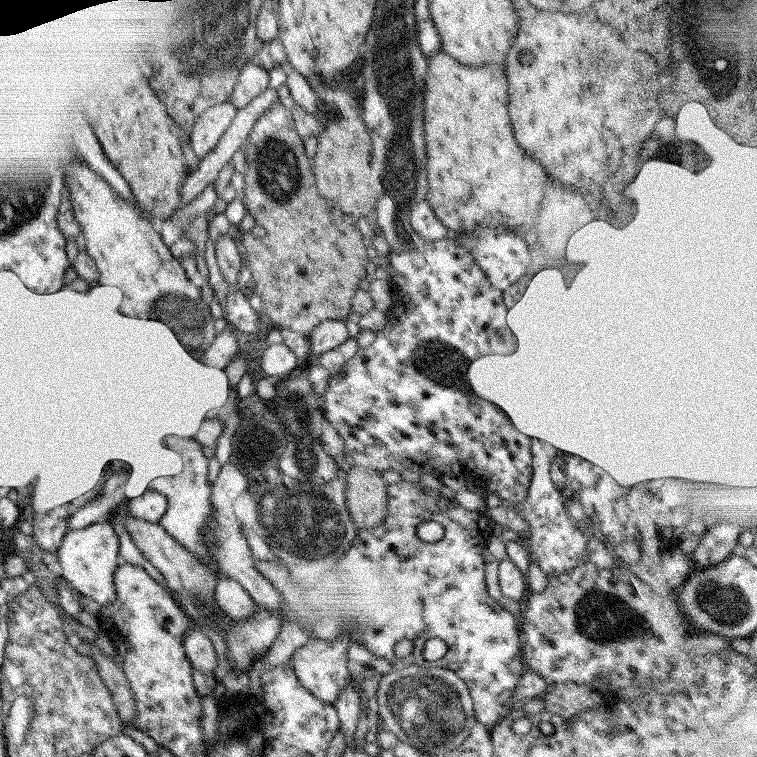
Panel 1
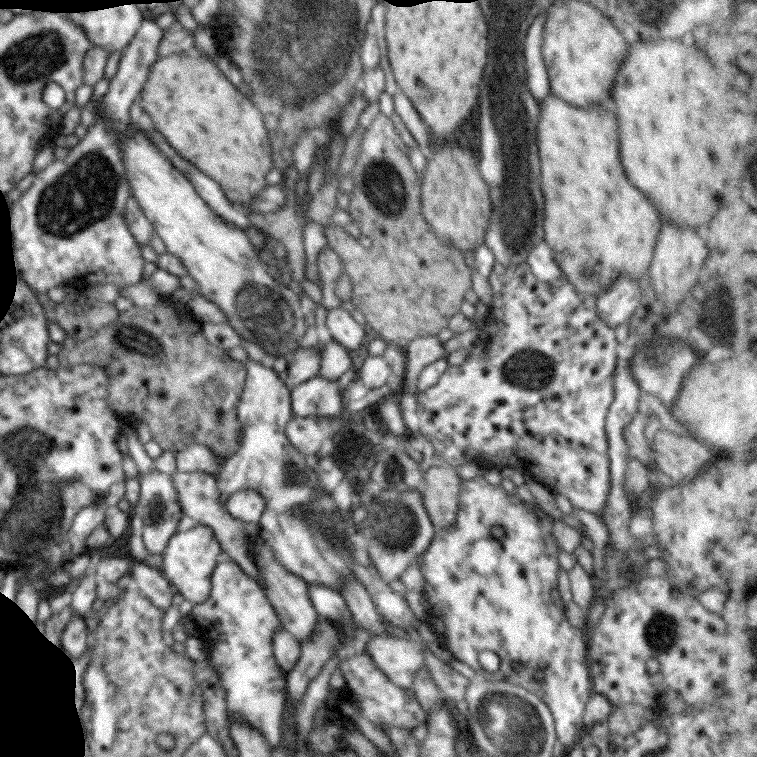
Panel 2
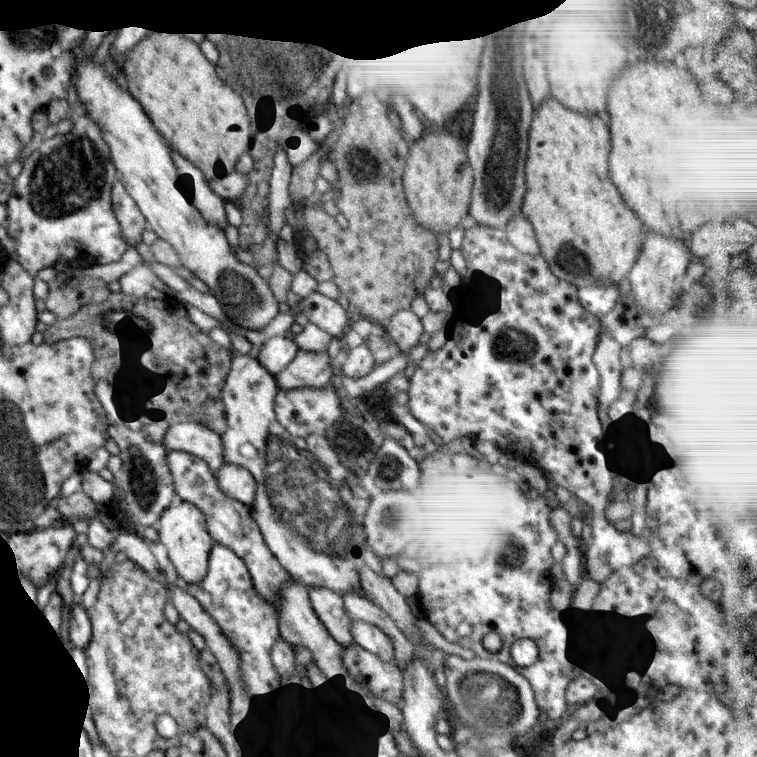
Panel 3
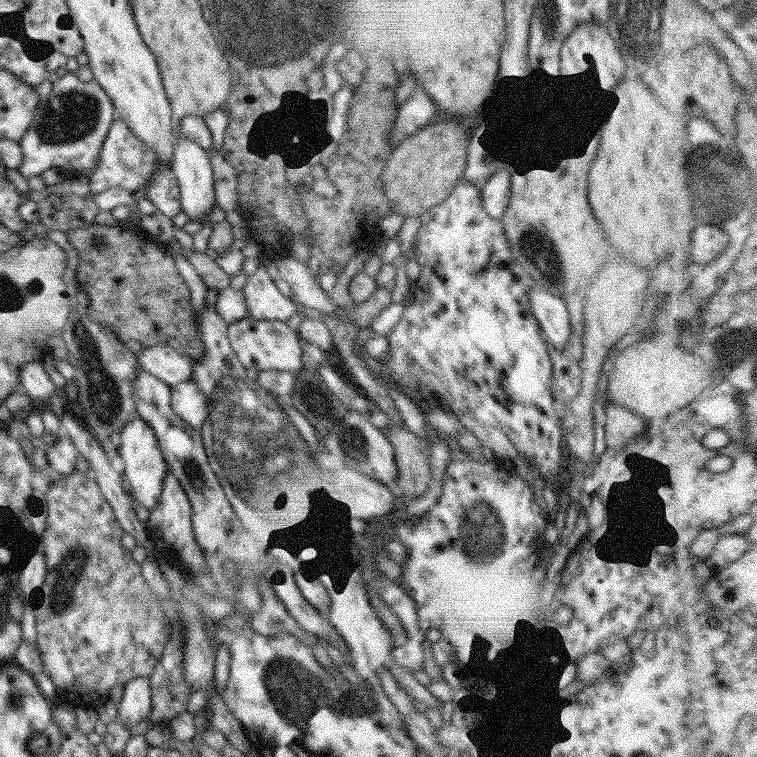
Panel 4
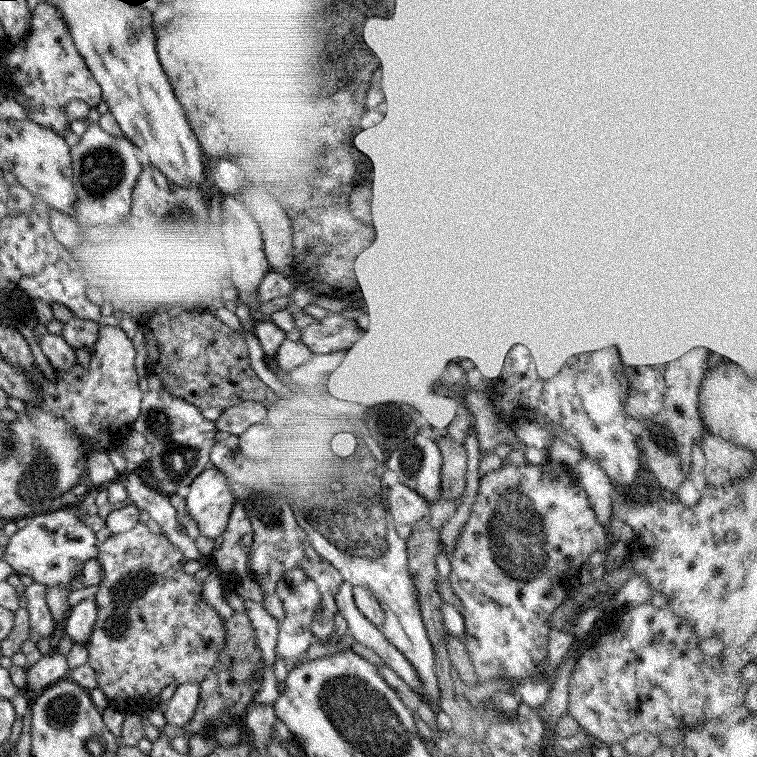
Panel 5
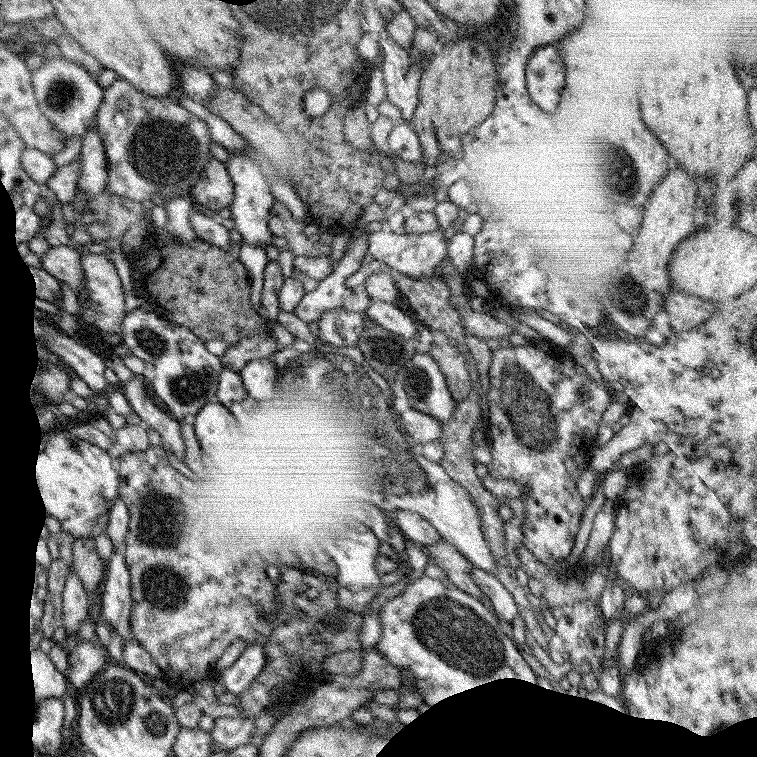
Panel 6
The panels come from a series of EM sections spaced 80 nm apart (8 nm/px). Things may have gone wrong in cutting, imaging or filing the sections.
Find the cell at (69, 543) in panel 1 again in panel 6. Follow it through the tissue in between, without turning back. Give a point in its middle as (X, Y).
(219, 433)

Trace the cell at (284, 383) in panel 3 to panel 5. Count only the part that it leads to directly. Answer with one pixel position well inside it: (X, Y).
(334, 336)

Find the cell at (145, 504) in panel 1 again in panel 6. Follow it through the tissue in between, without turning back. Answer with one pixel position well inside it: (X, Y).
(260, 376)

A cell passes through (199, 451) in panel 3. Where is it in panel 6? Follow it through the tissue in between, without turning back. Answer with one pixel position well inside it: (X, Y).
(250, 349)

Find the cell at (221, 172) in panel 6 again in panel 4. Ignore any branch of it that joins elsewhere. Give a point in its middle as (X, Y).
(163, 191)

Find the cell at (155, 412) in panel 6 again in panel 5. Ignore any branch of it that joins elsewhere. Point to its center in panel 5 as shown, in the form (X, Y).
(150, 500)

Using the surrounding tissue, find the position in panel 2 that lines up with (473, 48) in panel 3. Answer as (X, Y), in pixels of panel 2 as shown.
(480, 61)

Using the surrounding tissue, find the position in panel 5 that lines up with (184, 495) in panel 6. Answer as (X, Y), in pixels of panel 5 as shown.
(164, 556)

